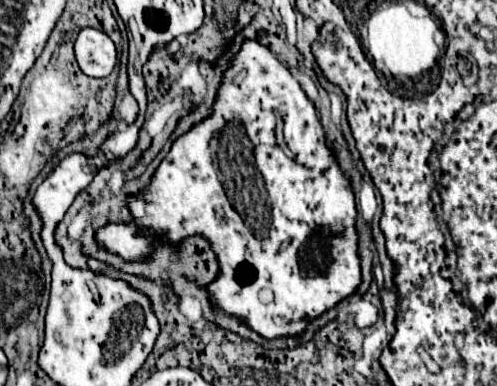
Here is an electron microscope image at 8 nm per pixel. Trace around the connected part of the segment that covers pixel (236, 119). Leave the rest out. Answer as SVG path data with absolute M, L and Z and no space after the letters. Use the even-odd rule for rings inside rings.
M253 39L243 41L241 55L235 55L235 59L231 59L231 69L225 69L225 73L221 75L221 93L219 93L217 103L213 103L211 113L203 121L195 123L187 133L183 133L173 143L167 157L155 169L149 185L141 193L133 193L133 195L143 195L143 199L131 199L133 219L127 223L109 223L107 227L99 227L99 231L95 231L95 241L105 251L121 255L121 259L131 263L131 261L147 259L163 241L169 247L177 249L189 237L195 237L195 235L205 237L211 245L211 251L217 257L217 263L219 263L219 275L207 285L207 293L209 293L213 307L243 321L245 325L249 325L249 329L257 331L263 339L301 335L313 319L321 317L325 311L333 309L345 297L353 295L363 281L361 255L359 255L361 253L359 251L359 233L357 233L357 207L355 207L355 193L351 187L351 179L343 173L343 169L337 163L337 155L327 145L323 125L315 113L315 105L309 101L309 97L305 95L305 91L301 89L297 79L289 73L289 69L277 59L277 55L269 47L261 45L259 41L253 41ZM265 291L271 291L271 295L273 295L271 301L261 299L261 297L265 297Z

